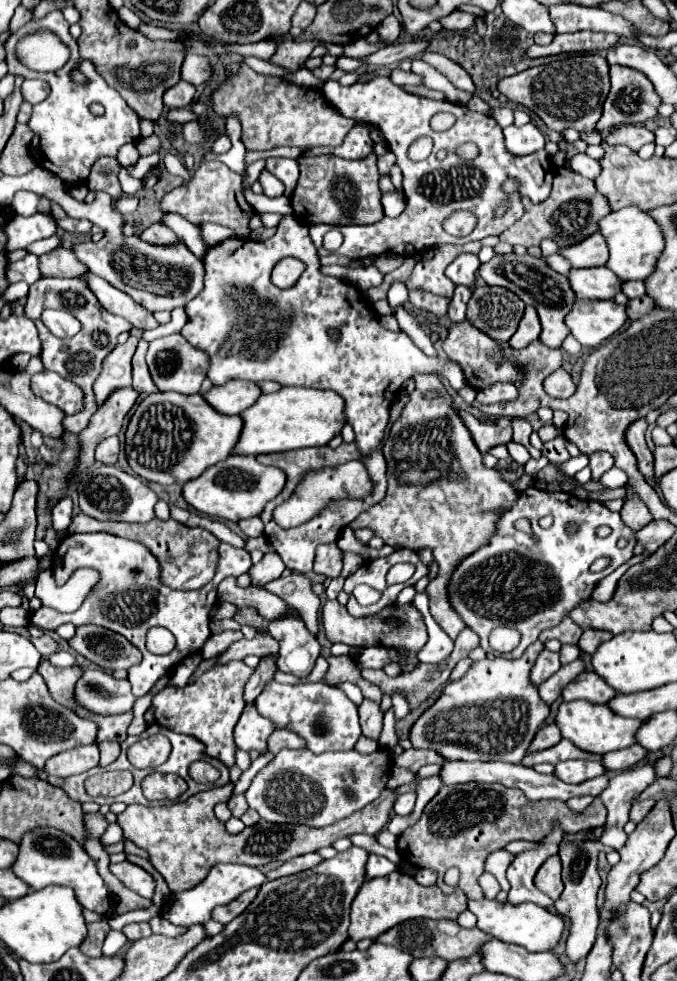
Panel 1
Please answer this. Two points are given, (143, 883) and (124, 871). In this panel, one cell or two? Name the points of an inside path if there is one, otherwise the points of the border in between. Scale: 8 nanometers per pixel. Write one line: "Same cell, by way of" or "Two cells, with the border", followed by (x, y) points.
Same cell, by way of (135, 878)

